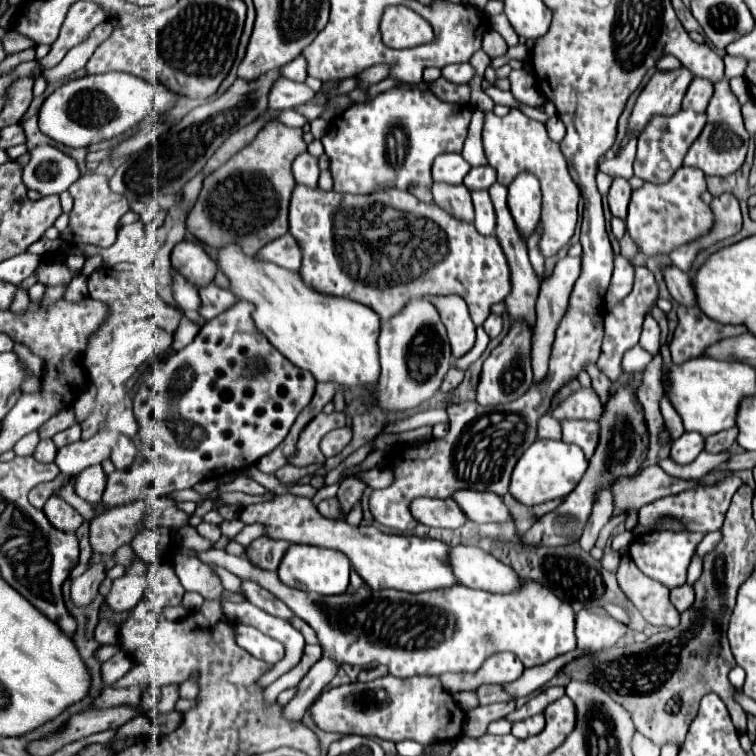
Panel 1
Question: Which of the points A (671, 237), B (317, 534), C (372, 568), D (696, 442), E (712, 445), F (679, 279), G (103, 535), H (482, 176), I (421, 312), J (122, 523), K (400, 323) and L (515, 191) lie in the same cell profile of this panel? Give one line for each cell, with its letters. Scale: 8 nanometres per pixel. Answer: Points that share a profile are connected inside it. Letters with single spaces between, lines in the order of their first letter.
A
B C
D
E
F
G J
H
I K
L

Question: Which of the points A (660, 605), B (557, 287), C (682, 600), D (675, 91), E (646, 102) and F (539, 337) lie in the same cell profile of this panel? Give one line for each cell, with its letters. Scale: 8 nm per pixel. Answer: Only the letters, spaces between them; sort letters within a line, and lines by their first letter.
A
B F
C
D E

